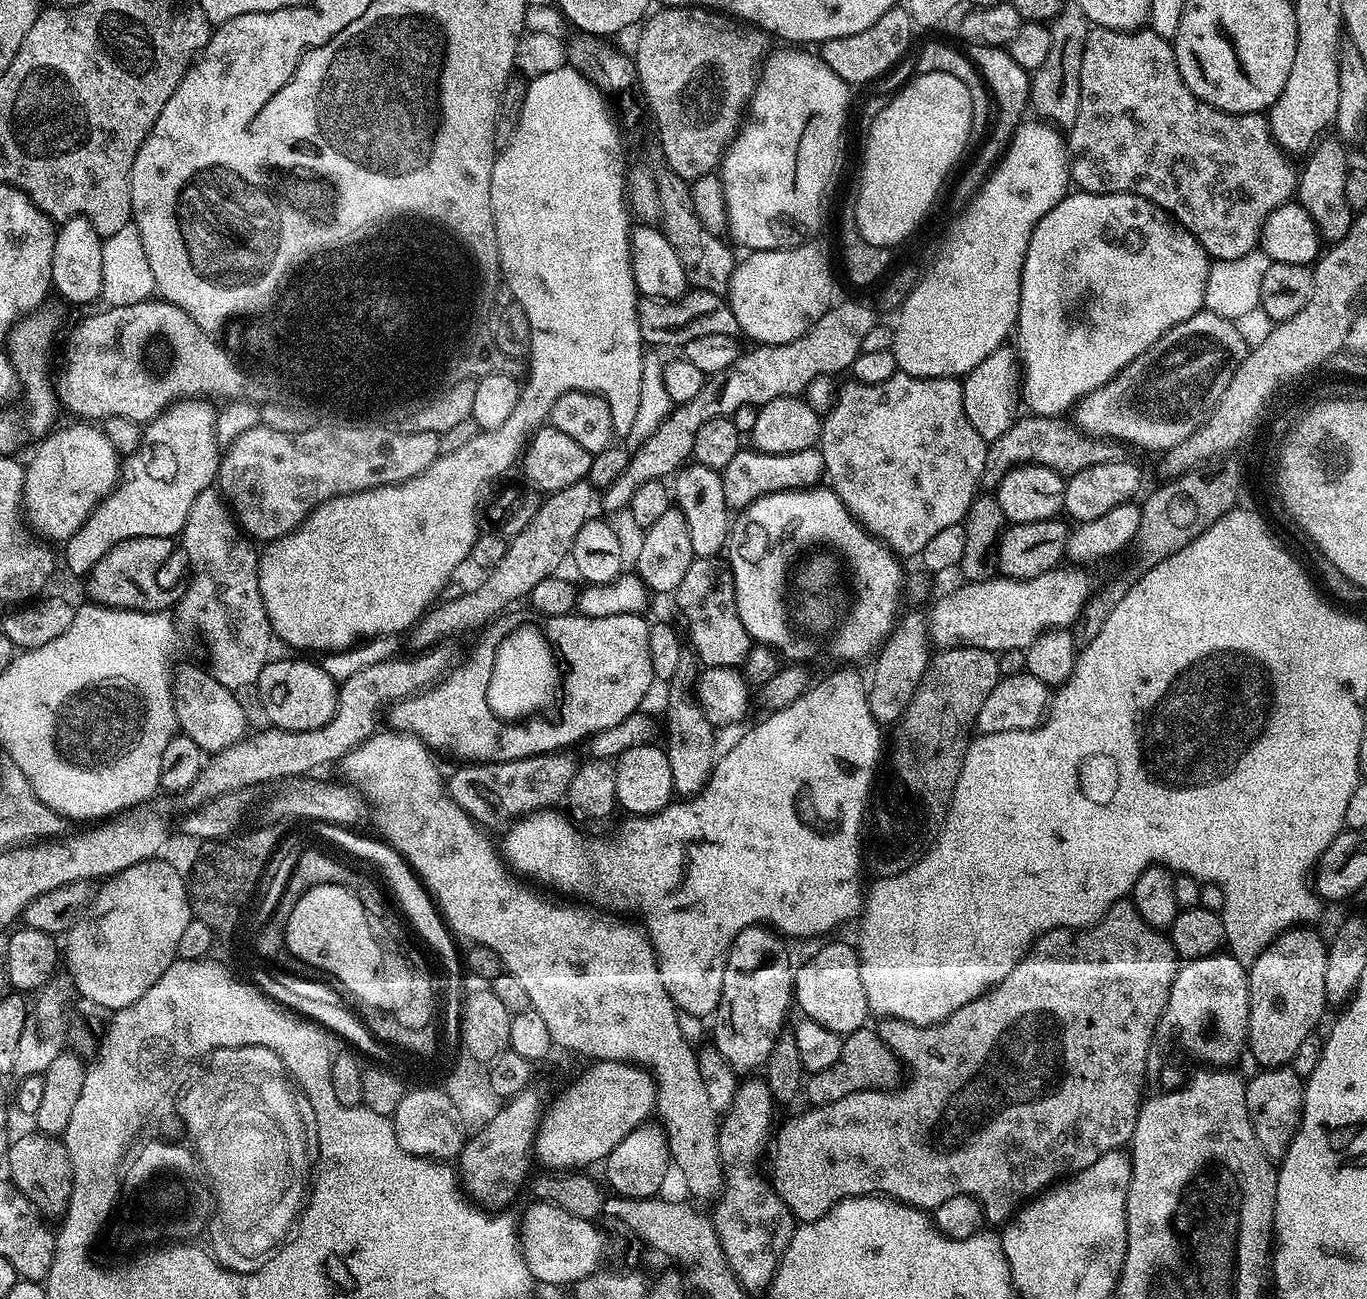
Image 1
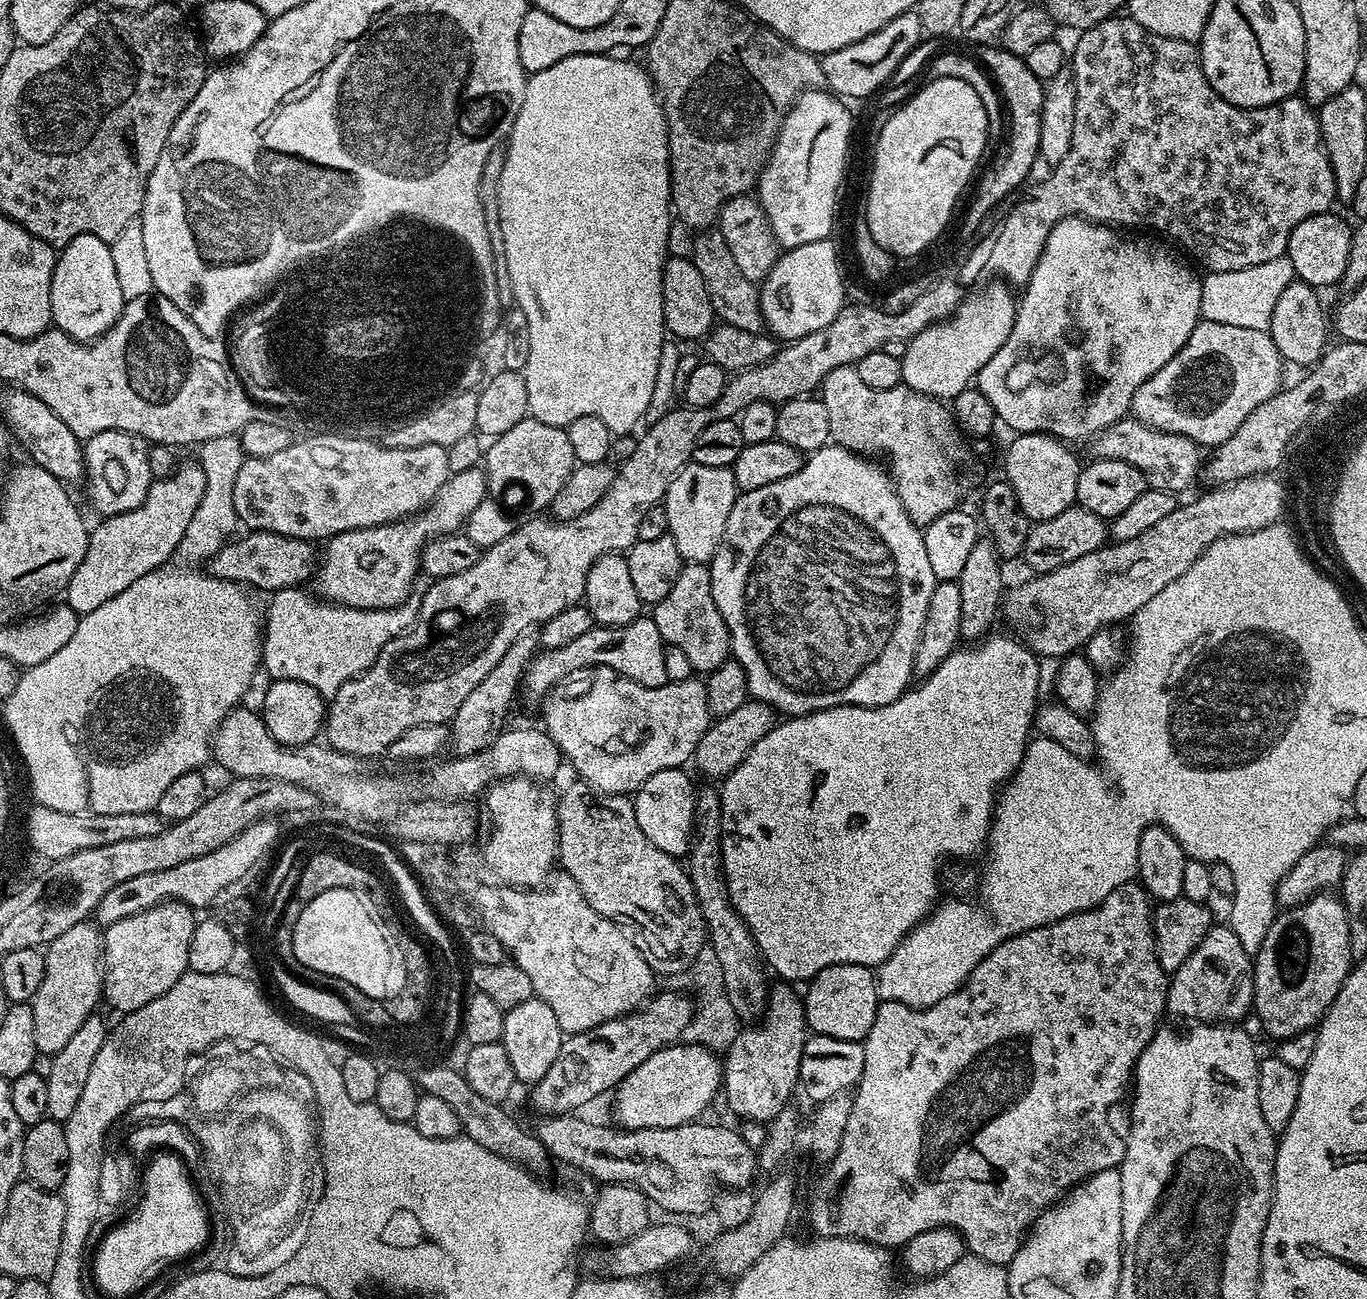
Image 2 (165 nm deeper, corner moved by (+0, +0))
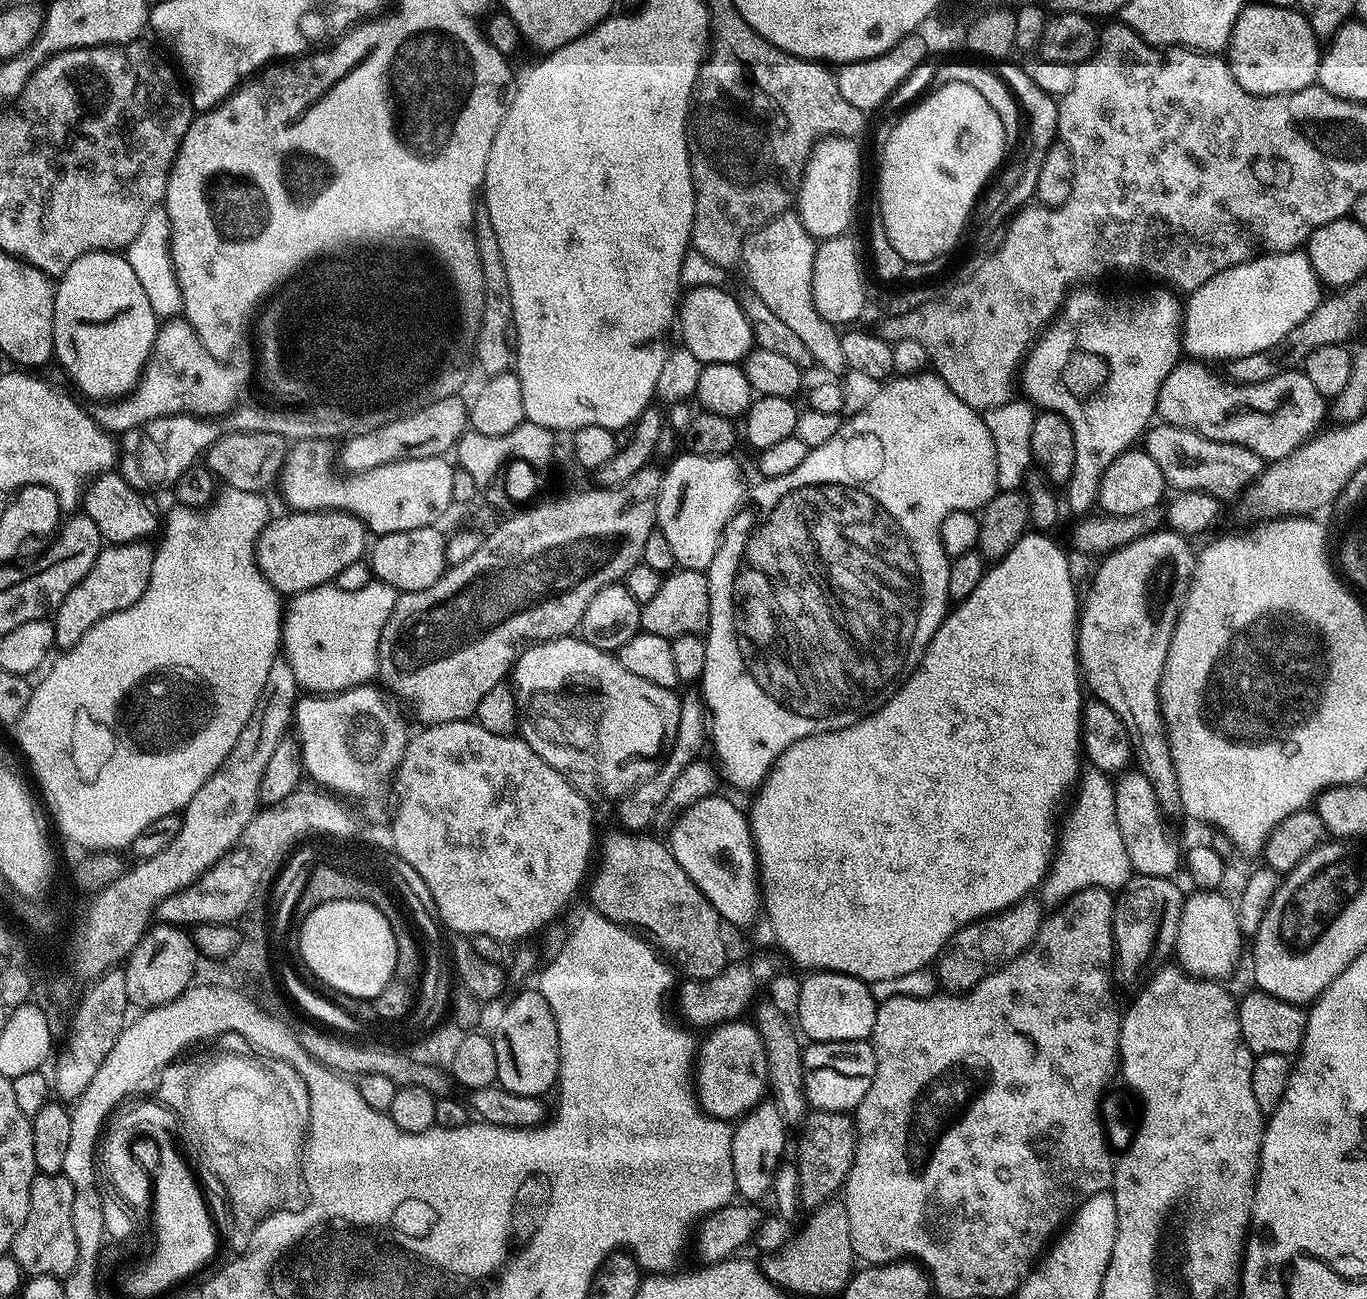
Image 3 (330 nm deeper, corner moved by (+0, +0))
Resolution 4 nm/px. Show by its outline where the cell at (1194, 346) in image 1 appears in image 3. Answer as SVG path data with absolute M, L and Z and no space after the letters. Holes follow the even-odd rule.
M1196 358L1177 363L1166 382L1162 382L1162 390L1156 399L1156 416L1163 423L1197 432L1211 440L1230 442L1246 450L1254 450L1261 460L1271 462L1286 458L1294 449L1302 447L1305 440L1317 435L1324 416L1326 420L1326 397L1314 390L1314 382L1310 382L1302 370L1283 372L1257 384L1240 384L1231 378L1223 380L1208 368L1211 367L1207 363Z

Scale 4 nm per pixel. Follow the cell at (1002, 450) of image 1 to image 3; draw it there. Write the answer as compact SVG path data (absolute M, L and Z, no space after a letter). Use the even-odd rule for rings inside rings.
M1156 422L1142 437L1142 448L1158 462L1165 485L1180 492L1207 492L1217 498L1239 497L1244 489L1264 471L1265 461L1254 450L1246 450L1230 442L1218 442L1197 432L1173 424Z

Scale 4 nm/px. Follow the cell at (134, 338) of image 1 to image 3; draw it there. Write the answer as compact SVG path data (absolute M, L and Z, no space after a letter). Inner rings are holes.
M168 318L157 327L156 337L152 342L152 352L148 355L136 385L127 395L111 402L100 402L95 405L94 420L109 434L127 434L159 416L194 416L197 418L216 418L232 408L236 400L236 376L228 369L225 361L214 358L198 338L198 334L183 318Z

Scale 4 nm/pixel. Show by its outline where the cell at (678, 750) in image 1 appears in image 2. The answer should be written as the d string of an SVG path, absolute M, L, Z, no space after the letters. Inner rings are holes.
M701 787L696 794L696 813L692 823L692 842L686 857L686 868L692 877L694 894L702 910L706 929L706 940L712 946L722 966L726 994L733 1003L739 1019L752 1022L764 1015L770 984L764 981L765 965L762 963L760 947L750 934L746 922L734 910L724 887L724 863L722 862L722 810L720 794L715 787Z

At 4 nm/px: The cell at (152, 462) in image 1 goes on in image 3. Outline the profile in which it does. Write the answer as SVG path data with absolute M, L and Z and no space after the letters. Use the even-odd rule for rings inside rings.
M137 542L135 544L113 544L101 547L98 558L94 562L94 566L90 566L86 578L82 578L82 582L78 586L74 586L74 590L70 590L70 594L66 594L64 601L56 607L54 625L56 631L55 647L57 649L67 650L74 647L82 638L82 634L86 634L86 630L90 630L90 626L94 626L99 620L118 610L126 610L130 606L134 606L134 602L138 602L138 598L142 598L150 578L154 555L153 545L149 544L148 542Z

